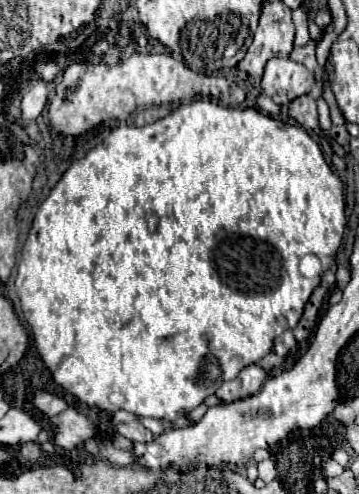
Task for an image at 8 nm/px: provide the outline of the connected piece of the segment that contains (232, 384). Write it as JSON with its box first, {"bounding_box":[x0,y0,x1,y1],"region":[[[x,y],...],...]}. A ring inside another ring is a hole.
{"bounding_box":[215,364,267,402],"region":[[[251,364],[251,366],[245,366],[235,380],[223,382],[223,386],[215,394],[223,402],[235,402],[255,394],[265,380],[267,380],[267,372],[259,364]]]}

